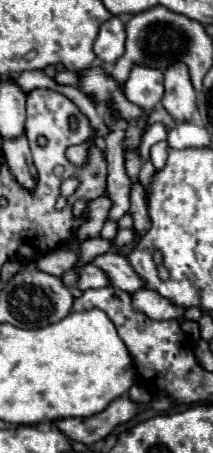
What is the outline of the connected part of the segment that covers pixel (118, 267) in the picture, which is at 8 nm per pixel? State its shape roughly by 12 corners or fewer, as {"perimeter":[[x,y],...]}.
{"perimeter":[[105,252],[91,264],[107,274],[111,286],[141,290],[141,280],[121,254]]}

